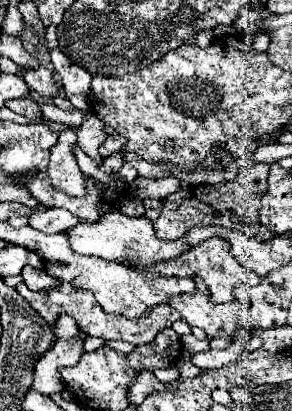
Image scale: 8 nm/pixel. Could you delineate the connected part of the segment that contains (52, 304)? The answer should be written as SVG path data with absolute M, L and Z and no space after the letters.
M58 281L56 289L48 289L44 293L36 293L36 291L30 291L24 283L20 283L16 287L20 291L20 295L52 325L58 321L60 315L70 315L76 319L78 327L86 333L86 335L94 335L94 337L102 337L102 339L116 339L116 341L128 341L132 343L134 347L138 345L148 345L150 341L154 341L156 333L160 329L166 329L166 327L172 327L174 321L182 319L182 315L172 309L170 305L156 305L154 309L150 309L150 313L146 317L140 317L138 321L134 319L128 319L128 317L122 317L122 315L106 315L104 309L98 305L94 293L90 293L88 289L78 289L74 285L70 285L68 281Z

